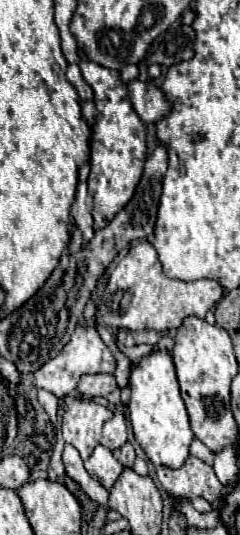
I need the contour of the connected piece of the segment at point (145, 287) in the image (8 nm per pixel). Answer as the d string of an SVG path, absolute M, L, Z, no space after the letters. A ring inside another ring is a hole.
M148 240L136 242L130 252L116 264L110 272L106 290L102 292L98 304L98 318L114 330L156 330L166 332L170 328L180 328L186 316L204 318L206 312L220 300L222 286L214 280L194 280L182 282L164 276L162 264L154 246Z

